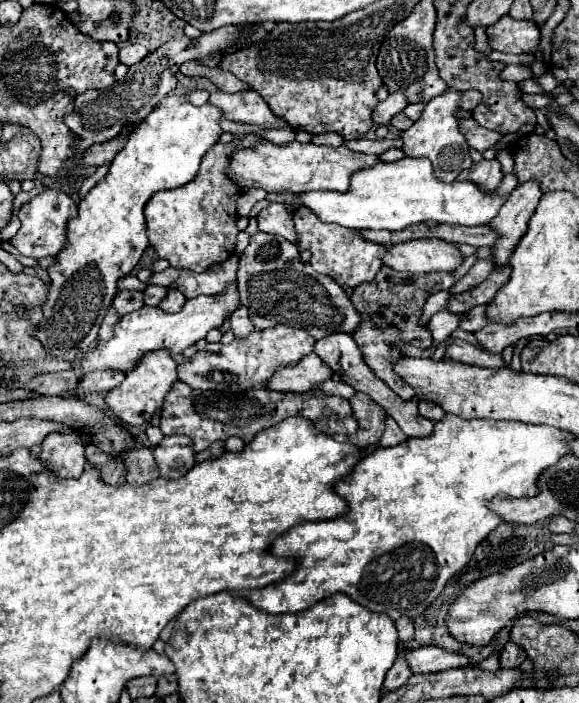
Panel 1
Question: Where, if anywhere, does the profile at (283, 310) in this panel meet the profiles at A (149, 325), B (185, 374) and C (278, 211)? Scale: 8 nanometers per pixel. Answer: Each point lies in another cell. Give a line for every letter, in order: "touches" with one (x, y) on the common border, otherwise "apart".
A: touches (238, 294)
B: touches (290, 326)
C: touches (279, 235)

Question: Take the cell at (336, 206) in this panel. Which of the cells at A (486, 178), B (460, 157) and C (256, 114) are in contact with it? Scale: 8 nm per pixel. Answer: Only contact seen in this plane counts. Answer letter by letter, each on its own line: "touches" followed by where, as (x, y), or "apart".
A: touches (475, 185)
B: touches (432, 168)
C: apart

